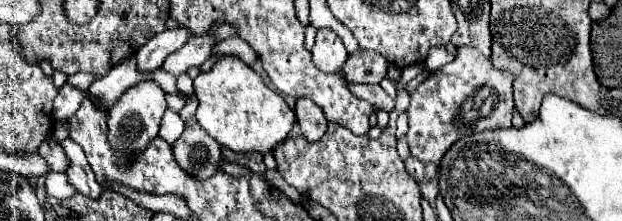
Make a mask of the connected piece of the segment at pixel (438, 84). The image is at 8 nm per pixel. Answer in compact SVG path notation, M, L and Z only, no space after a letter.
M470 45L458 47L452 63L432 71L430 77L410 93L410 107L406 111L410 121L406 133L410 153L420 161L440 163L450 145L466 133L510 127L512 111L512 75L492 67L490 59L486 59L478 49Z

